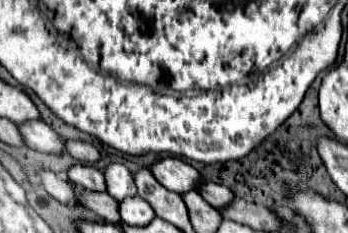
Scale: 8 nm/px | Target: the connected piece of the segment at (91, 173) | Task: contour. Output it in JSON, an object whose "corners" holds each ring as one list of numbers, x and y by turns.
{"corners":[[75,163,69,167,67,171,69,181,75,185,81,185,85,189,91,191,105,191,105,179,103,173,91,165,83,165,83,163]]}

